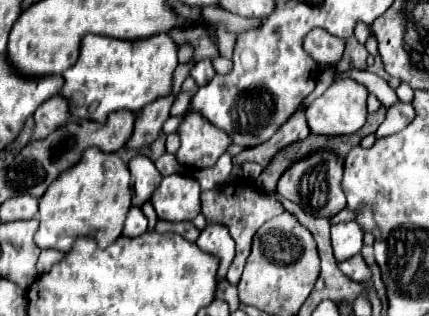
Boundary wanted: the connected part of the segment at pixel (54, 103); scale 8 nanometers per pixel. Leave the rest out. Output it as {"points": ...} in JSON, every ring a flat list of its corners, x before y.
{"points":[[54,96,50,100,46,100,34,114,36,120,36,128,34,128,34,136,32,140,42,140,46,138,52,130,56,130,58,126,62,126,64,122,70,122,72,114,70,114,70,104,64,96]]}

